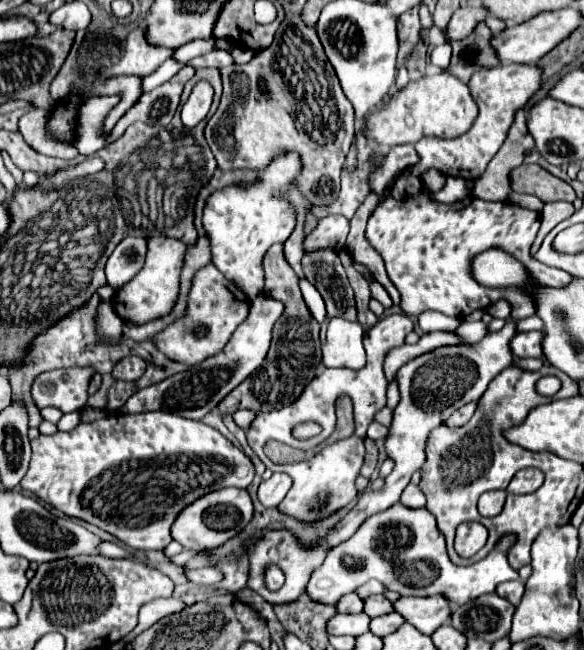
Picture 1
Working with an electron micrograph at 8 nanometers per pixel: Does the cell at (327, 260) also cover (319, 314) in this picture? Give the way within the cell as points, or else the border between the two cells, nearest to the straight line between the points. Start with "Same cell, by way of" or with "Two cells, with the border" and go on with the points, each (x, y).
Two cells, with the border (304, 277), (322, 295), (328, 320)

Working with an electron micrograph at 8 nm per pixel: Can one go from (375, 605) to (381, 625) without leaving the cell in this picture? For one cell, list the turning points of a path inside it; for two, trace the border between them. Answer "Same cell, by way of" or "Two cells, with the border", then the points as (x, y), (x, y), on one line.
Two cells, with the border (371, 618), (375, 618), (376, 616), (383, 616), (393, 611)

